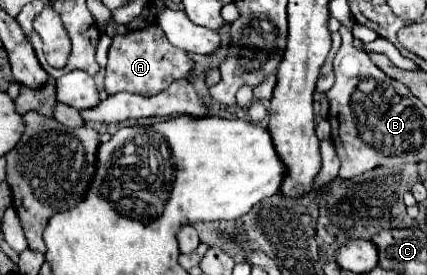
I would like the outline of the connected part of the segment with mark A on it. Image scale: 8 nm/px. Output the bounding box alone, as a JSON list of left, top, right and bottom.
[106,25,194,95]

